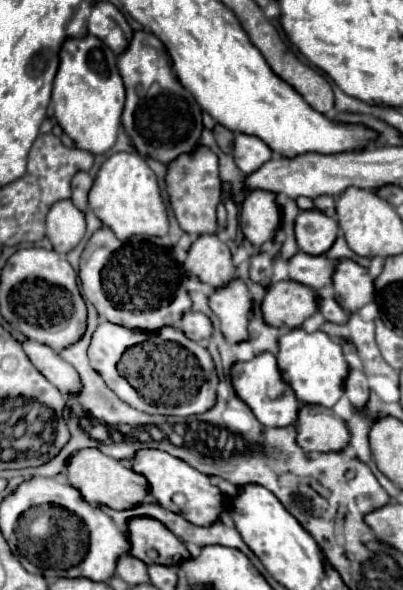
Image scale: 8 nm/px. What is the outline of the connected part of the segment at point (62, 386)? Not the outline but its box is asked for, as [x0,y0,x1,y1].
[23,340,81,394]

